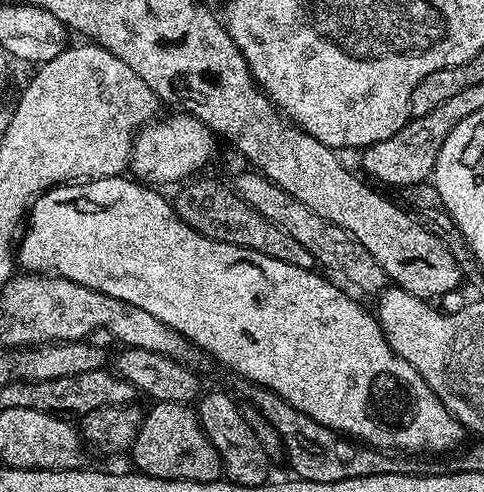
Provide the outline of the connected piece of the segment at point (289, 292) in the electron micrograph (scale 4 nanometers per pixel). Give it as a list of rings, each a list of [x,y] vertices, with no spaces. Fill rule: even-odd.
[[[125,175],[120,176],[109,176],[108,178],[100,178],[99,180],[83,180],[81,182],[71,182],[69,184],[56,184],[53,188],[49,188],[47,192],[42,193],[28,209],[28,219],[24,224],[24,231],[20,236],[20,243],[16,248],[16,260],[19,265],[22,264],[27,273],[30,274],[53,274],[55,276],[63,276],[68,278],[72,282],[76,282],[80,286],[88,286],[92,290],[96,290],[100,294],[108,294],[112,298],[116,298],[120,302],[132,302],[132,306],[140,306],[140,310],[148,310],[148,314],[152,314],[152,318],[156,318],[160,322],[164,322],[169,325],[172,330],[177,332],[184,337],[185,340],[189,340],[193,347],[201,350],[203,353],[206,352],[210,356],[215,356],[220,363],[226,368],[231,368],[238,376],[243,376],[246,382],[250,384],[260,384],[263,388],[267,388],[269,392],[275,392],[279,398],[284,402],[288,402],[292,406],[296,406],[296,410],[300,410],[304,414],[308,414],[308,418],[312,418],[316,422],[320,422],[320,426],[328,426],[334,432],[341,432],[361,443],[371,444],[373,448],[381,448],[385,451],[392,452],[395,454],[438,454],[434,452],[446,452],[445,454],[453,453],[455,450],[463,447],[464,441],[467,439],[467,429],[463,428],[461,422],[451,414],[448,409],[443,406],[440,402],[440,398],[436,398],[436,394],[428,386],[428,382],[424,382],[424,378],[420,378],[420,374],[414,369],[413,366],[408,363],[404,358],[400,358],[392,350],[392,346],[386,341],[386,336],[382,332],[382,328],[378,325],[378,317],[373,311],[365,312],[348,293],[345,292],[345,287],[337,288],[330,280],[325,280],[321,276],[323,273],[318,270],[311,270],[308,268],[301,268],[300,266],[292,266],[288,262],[280,262],[280,258],[268,258],[268,254],[260,254],[256,250],[248,250],[247,248],[241,248],[240,246],[232,246],[228,242],[216,242],[212,238],[208,238],[204,234],[200,234],[196,230],[192,230],[192,226],[188,226],[185,222],[178,217],[177,212],[174,211],[174,205],[169,199],[165,200],[161,196],[159,189],[154,186],[147,186],[145,183],[139,182],[137,179],[129,178],[126,180]]]

